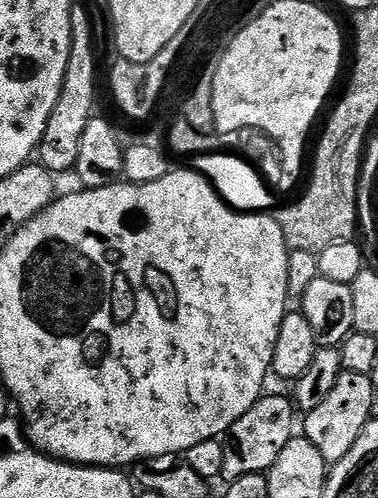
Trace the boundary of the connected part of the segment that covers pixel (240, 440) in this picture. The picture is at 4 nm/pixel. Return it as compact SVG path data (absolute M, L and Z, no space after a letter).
M264 394L249 409L249 413L242 415L235 424L227 430L222 440L225 449L225 465L222 478L230 481L246 475L261 475L270 472L271 467L281 457L281 449L289 445L297 431L297 408L290 398L283 395Z

